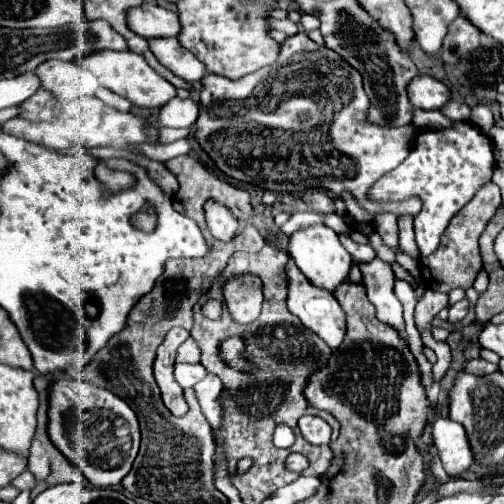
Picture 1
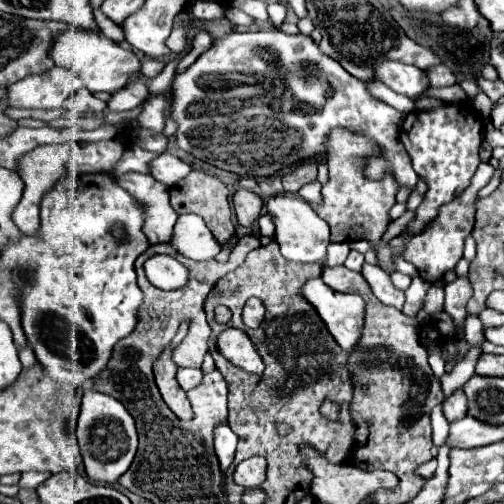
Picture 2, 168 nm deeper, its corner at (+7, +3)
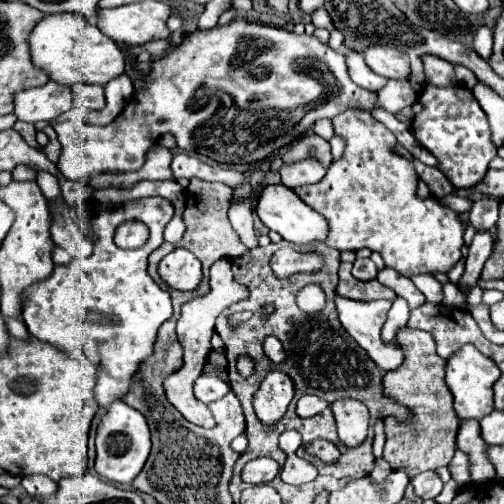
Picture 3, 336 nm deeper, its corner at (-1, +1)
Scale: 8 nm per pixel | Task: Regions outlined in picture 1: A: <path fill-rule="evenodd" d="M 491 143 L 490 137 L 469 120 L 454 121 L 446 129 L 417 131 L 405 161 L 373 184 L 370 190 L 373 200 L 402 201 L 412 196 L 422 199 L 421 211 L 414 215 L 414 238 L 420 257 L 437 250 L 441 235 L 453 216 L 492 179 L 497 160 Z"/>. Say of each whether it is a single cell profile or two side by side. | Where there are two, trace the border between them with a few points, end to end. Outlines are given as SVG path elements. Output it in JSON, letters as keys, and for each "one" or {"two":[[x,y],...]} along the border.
{"A":"one"}

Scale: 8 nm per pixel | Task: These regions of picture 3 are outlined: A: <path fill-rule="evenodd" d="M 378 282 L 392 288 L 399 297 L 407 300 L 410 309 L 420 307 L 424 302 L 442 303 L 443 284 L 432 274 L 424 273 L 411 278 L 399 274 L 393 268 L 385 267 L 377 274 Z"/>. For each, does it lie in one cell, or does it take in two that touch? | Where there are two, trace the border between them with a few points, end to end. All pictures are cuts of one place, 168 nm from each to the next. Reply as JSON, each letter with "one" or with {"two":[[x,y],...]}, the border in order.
{"A":{"two":[[411,278],[413,285],[427,301]]}}

